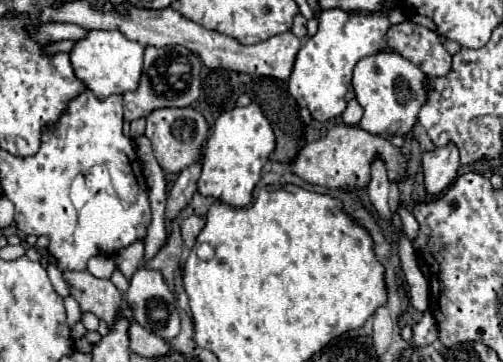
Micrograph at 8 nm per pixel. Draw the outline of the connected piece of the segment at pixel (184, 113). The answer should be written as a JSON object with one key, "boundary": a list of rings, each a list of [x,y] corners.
{"boundary":[[[161,108],[161,110],[153,110],[153,114],[147,116],[145,136],[151,140],[159,166],[165,172],[177,174],[183,168],[187,168],[189,164],[197,162],[201,146],[205,144],[205,138],[207,138],[207,130],[209,130],[209,126],[207,126],[205,118],[193,108]]]}

